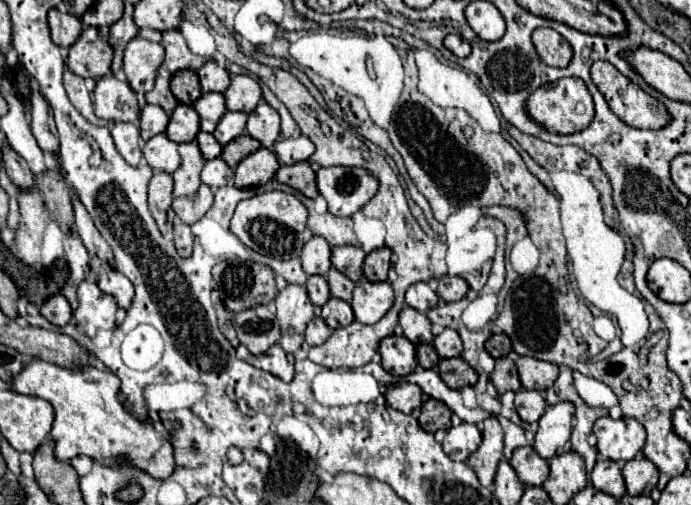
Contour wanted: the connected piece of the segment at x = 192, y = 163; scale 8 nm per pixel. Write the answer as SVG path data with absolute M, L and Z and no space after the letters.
M186 142L178 146L182 164L172 174L174 178L174 196L194 196L200 182L200 172L204 168L204 158L196 146L196 142Z

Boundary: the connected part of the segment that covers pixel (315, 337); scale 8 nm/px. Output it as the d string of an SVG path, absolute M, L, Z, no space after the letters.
M314 316L306 328L306 342L310 346L320 346L330 338L330 334L332 334L332 330L328 328L328 324L320 316Z

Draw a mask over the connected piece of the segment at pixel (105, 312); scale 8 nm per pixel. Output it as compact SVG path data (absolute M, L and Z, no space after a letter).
M82 282L78 286L78 308L74 310L74 318L78 322L78 328L94 338L94 334L100 328L114 328L116 320L116 300L108 294L104 294L98 284Z

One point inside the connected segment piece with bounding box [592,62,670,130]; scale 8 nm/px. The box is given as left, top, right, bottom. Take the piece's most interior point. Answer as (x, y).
(629, 102)

